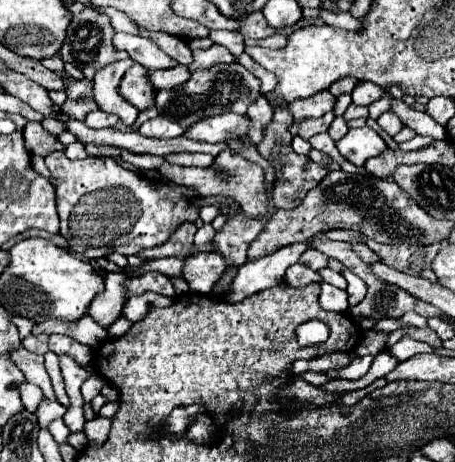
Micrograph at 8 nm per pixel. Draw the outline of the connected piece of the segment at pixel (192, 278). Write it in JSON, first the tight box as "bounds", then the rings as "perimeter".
{"bounds":[184,253,226,295],"perimeter":[[[196,253],[184,263],[184,279],[194,293],[206,295],[212,291],[212,285],[226,271],[226,257],[220,253]]]}

